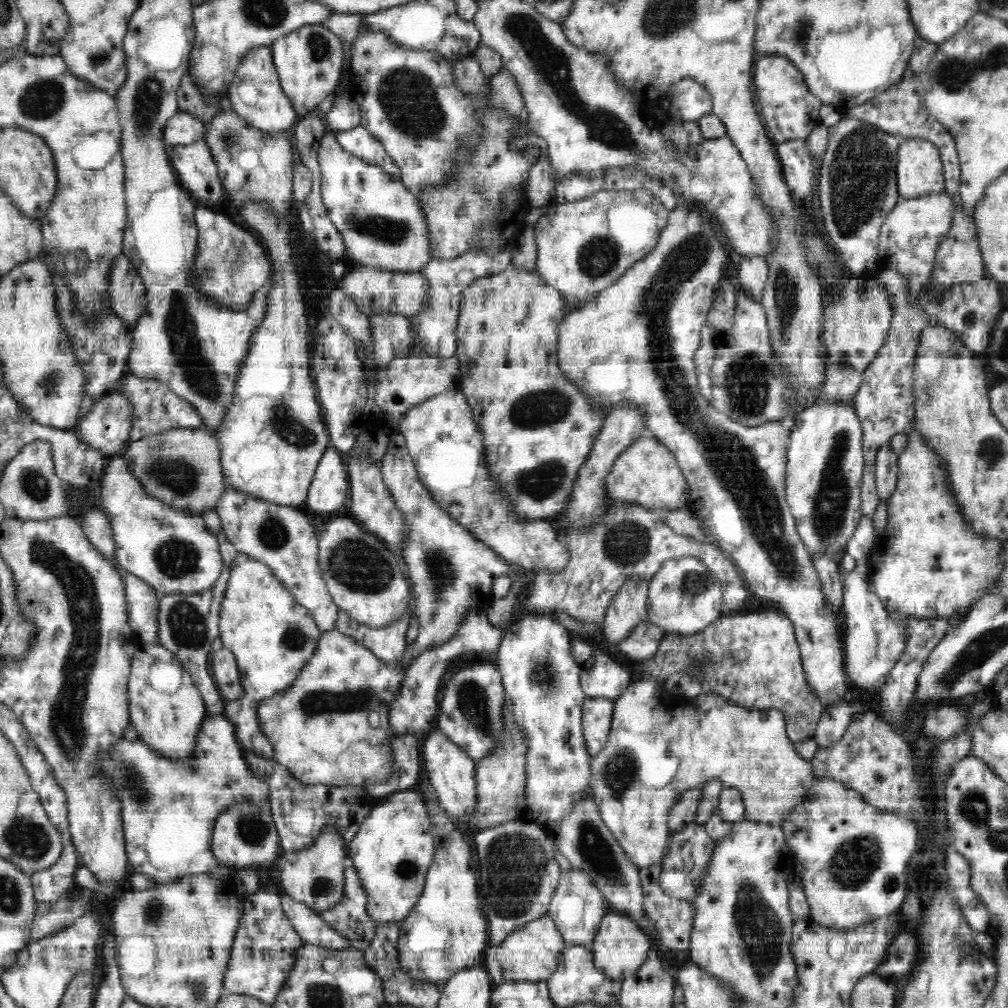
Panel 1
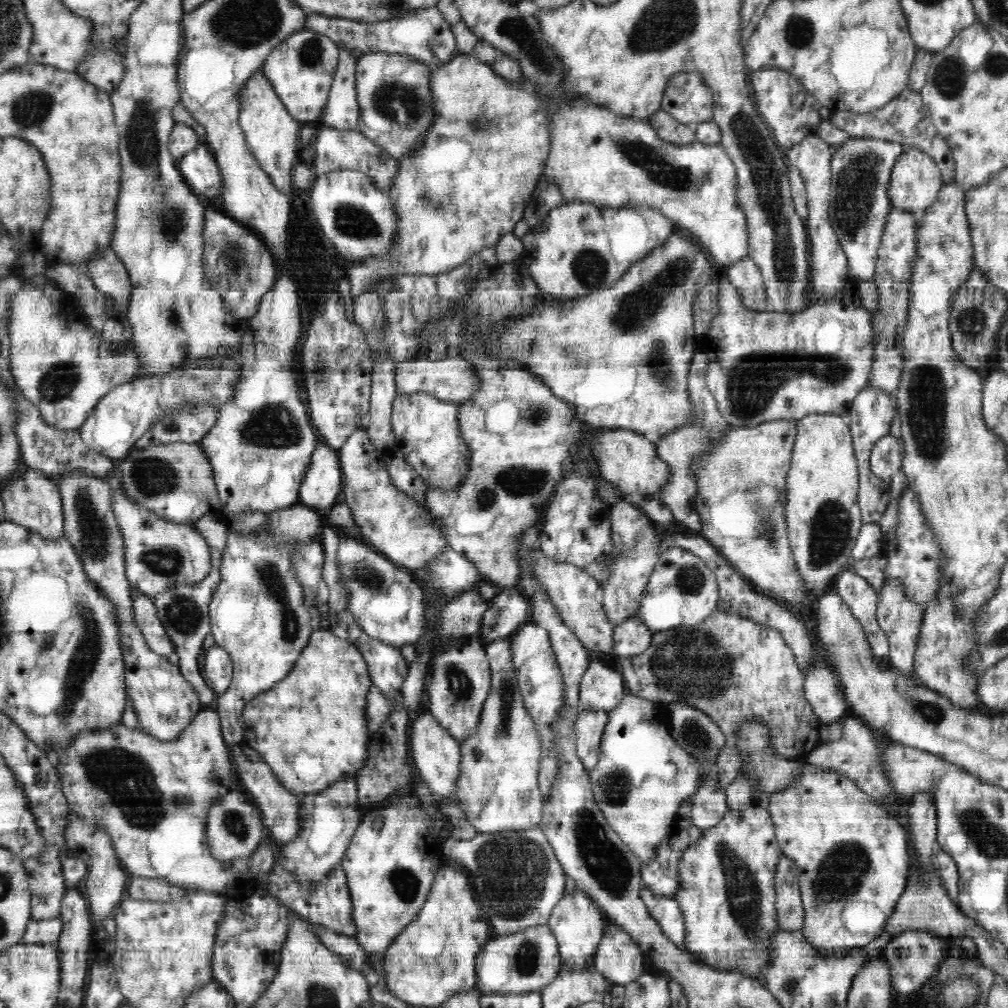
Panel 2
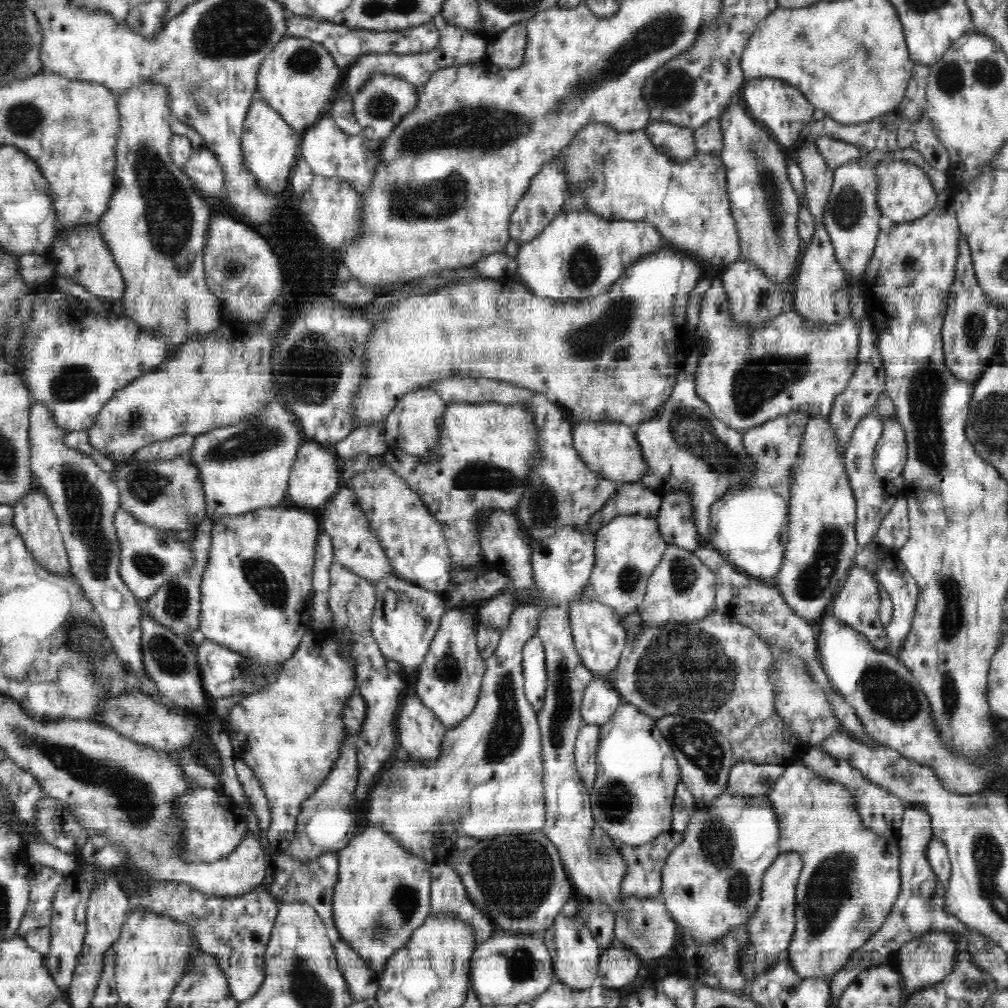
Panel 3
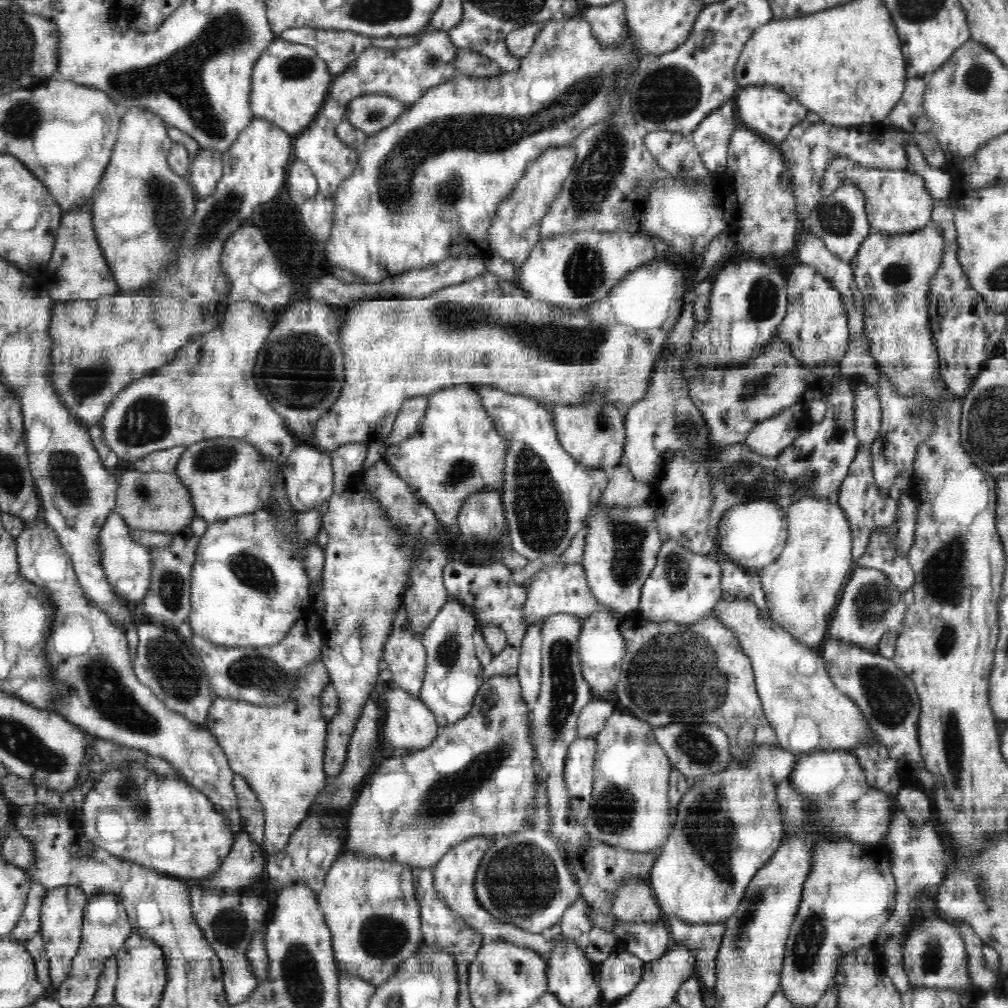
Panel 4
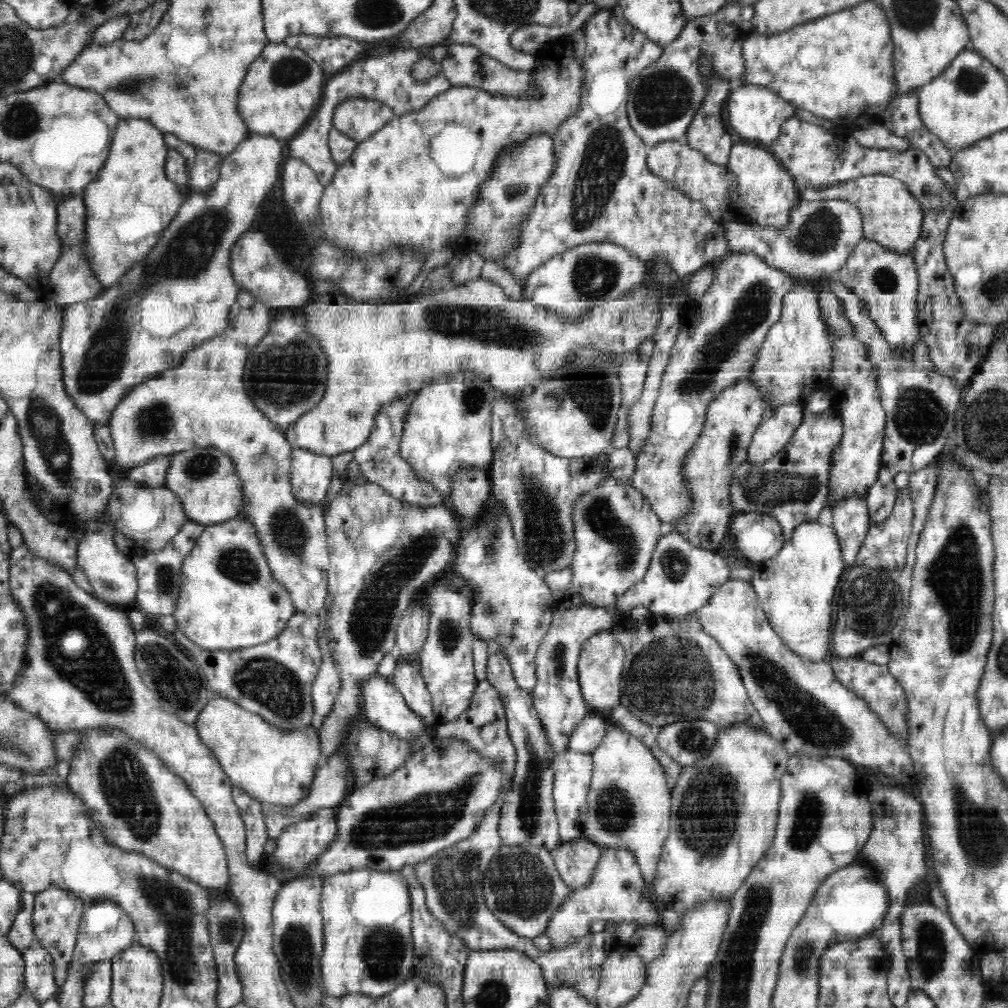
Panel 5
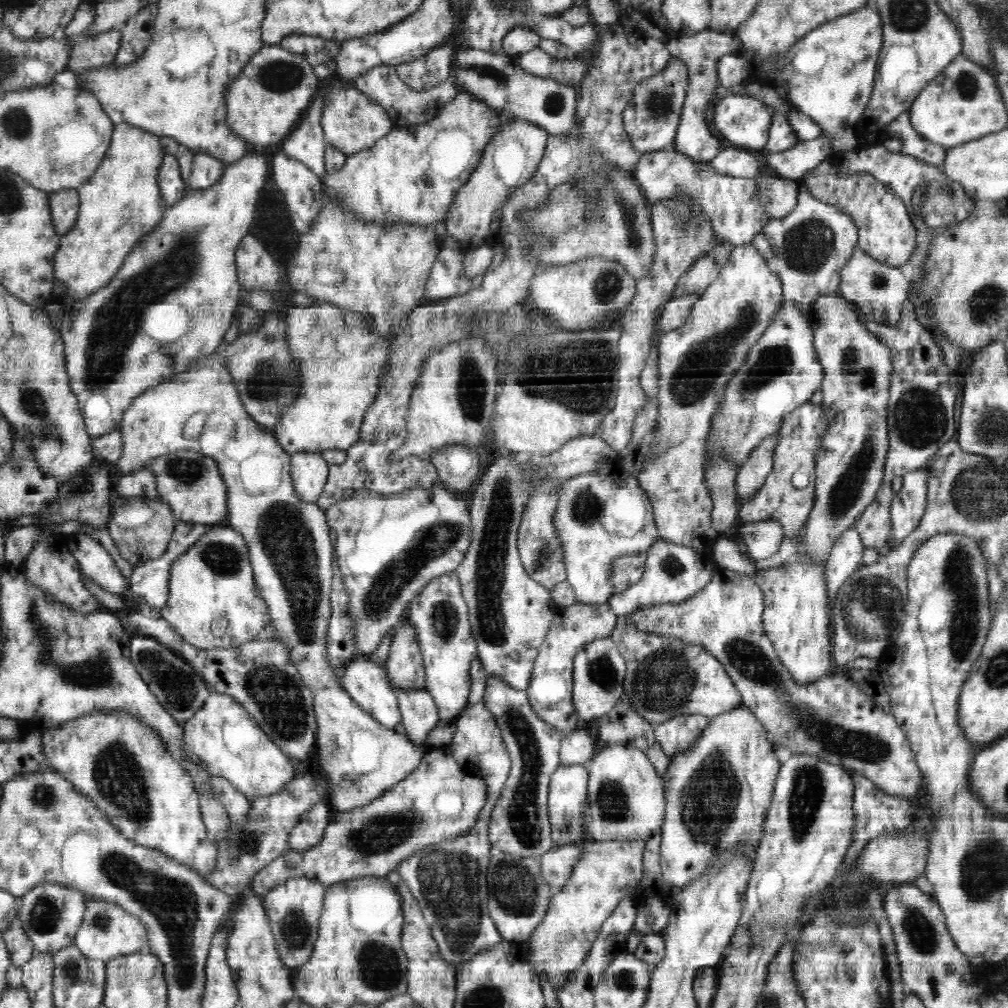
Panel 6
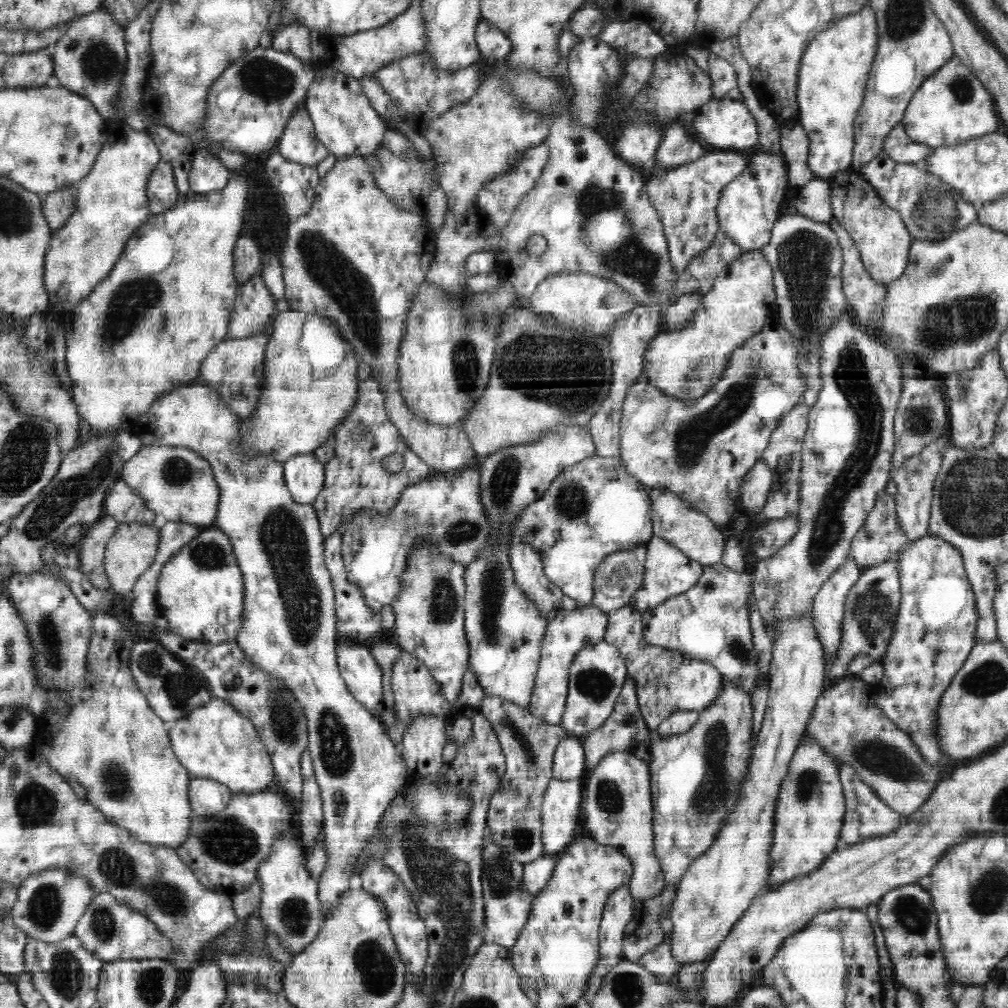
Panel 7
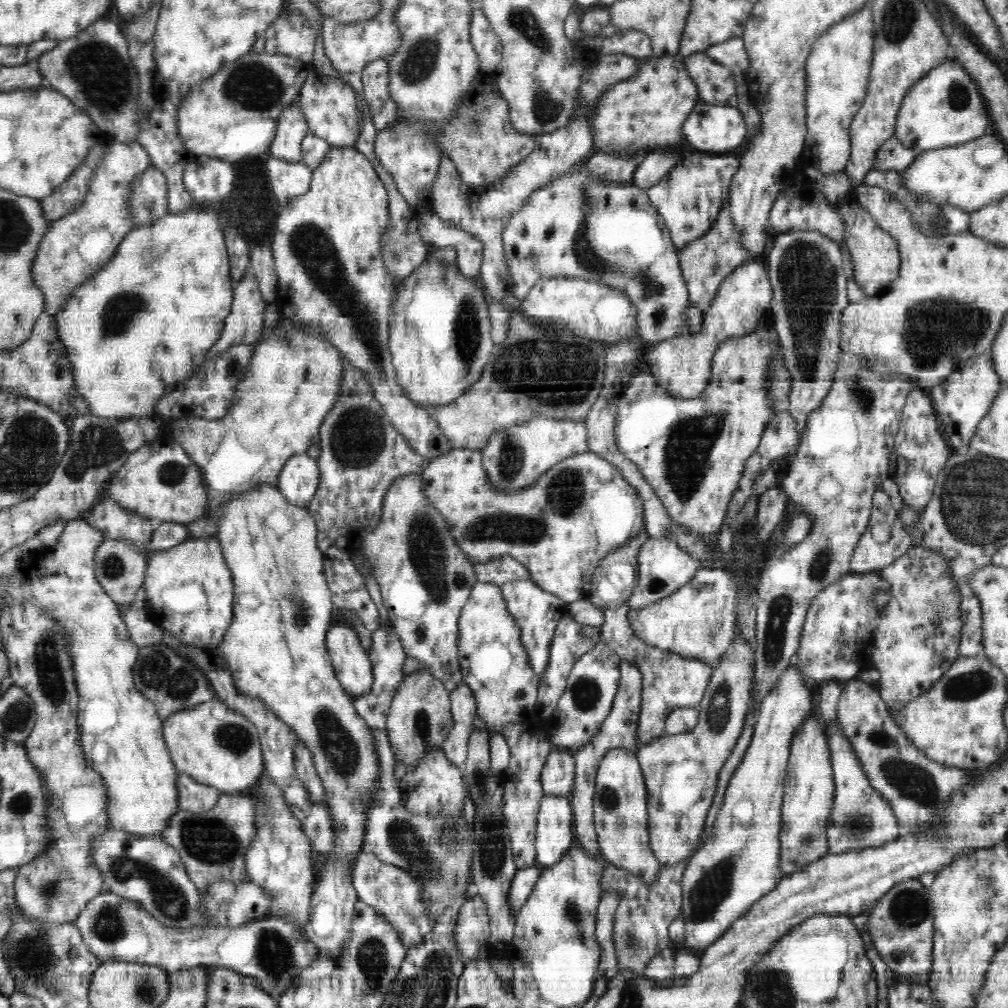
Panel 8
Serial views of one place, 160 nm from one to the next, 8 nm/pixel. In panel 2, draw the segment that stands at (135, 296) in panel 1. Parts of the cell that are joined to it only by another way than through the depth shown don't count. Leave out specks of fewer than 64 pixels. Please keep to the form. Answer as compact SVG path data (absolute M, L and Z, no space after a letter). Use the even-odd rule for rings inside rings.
M109 247L95 252L86 266L87 275L93 285L104 294L111 296L126 312L130 302L132 283L128 271L118 255Z

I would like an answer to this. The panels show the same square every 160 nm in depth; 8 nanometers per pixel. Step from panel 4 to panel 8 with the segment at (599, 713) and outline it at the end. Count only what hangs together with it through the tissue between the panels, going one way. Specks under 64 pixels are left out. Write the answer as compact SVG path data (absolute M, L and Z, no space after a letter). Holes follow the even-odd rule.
M553 748L548 755L540 780L543 794L569 797L575 779L575 757L573 751Z

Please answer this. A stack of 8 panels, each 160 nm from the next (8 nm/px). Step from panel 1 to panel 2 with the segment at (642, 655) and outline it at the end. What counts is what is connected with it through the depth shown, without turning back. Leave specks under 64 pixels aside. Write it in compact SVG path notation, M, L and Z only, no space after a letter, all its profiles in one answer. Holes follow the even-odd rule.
M636 614L614 628L612 652L618 656L632 656L644 652L650 646L653 632Z

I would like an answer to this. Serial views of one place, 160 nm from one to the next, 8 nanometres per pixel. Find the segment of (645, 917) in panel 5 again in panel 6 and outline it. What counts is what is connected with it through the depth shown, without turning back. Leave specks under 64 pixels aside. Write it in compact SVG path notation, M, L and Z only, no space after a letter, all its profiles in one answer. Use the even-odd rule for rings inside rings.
M585 838L580 845L581 853L573 864L568 882L555 891L544 920L536 926L536 930L527 940L530 944L528 962L540 979L544 976L548 978L548 984L554 987L555 992L560 990L560 986L564 986L570 972L574 972L584 965L590 955L593 942L601 931L602 924L612 916L612 912L618 908L618 904L624 898L635 897L643 878L644 844L642 841L592 841Z

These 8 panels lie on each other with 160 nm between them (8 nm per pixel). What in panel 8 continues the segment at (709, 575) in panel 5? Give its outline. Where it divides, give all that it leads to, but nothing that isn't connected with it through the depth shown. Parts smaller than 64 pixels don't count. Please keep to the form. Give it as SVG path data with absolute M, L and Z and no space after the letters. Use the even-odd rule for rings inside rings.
M666 539L649 540L637 553L637 582L636 588L627 600L632 609L639 609L653 602L661 601L670 596L675 590L684 586L701 567L690 553L682 551L674 541Z

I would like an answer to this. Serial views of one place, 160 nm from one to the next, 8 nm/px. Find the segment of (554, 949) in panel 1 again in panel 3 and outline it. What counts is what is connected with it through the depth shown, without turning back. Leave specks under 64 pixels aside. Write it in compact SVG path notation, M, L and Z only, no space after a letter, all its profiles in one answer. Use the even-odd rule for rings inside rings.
M508 932L494 934L482 943L476 947L472 956L469 974L470 988L476 993L481 1006L531 1002L555 981L552 957L548 953L548 947L544 940L542 942L540 939L534 939L531 933L524 933L522 936Z

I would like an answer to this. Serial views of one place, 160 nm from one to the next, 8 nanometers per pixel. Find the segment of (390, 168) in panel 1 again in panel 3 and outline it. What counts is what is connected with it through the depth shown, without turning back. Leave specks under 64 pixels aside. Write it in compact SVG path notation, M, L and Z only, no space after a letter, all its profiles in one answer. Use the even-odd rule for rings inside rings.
M327 110L312 127L306 128L299 146L299 158L308 163L315 175L345 180L356 192L363 193L374 176L376 165L380 162L381 148L380 141L369 142L362 138L355 139L340 130L331 112Z

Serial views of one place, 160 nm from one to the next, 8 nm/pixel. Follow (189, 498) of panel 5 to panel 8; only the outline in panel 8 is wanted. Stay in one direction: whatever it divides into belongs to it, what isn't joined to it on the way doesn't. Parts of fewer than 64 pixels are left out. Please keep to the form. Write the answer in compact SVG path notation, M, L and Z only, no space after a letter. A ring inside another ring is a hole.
M166 435L131 452L124 466L110 478L104 494L130 512L161 522L188 524L207 511L203 472L186 451Z

